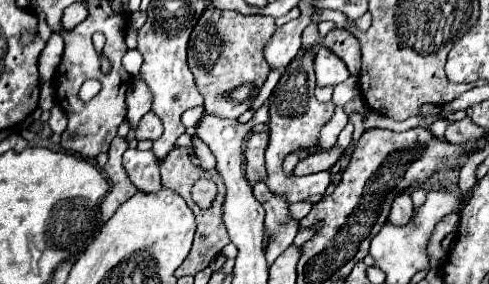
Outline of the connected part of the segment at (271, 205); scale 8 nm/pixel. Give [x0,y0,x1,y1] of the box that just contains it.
[253,182,297,264]

